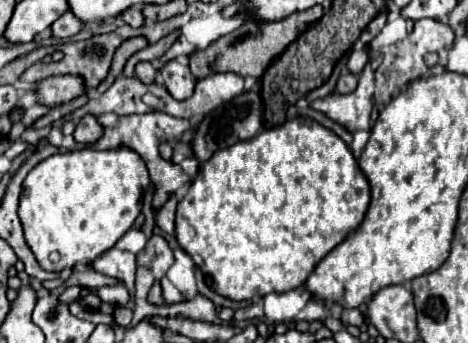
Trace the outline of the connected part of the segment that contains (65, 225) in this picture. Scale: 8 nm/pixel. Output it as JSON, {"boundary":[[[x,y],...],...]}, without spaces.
{"boundary":[[[119,146],[113,150],[71,150],[39,162],[23,180],[19,218],[25,240],[41,268],[61,272],[75,264],[91,264],[133,226],[151,180],[141,156]]]}

